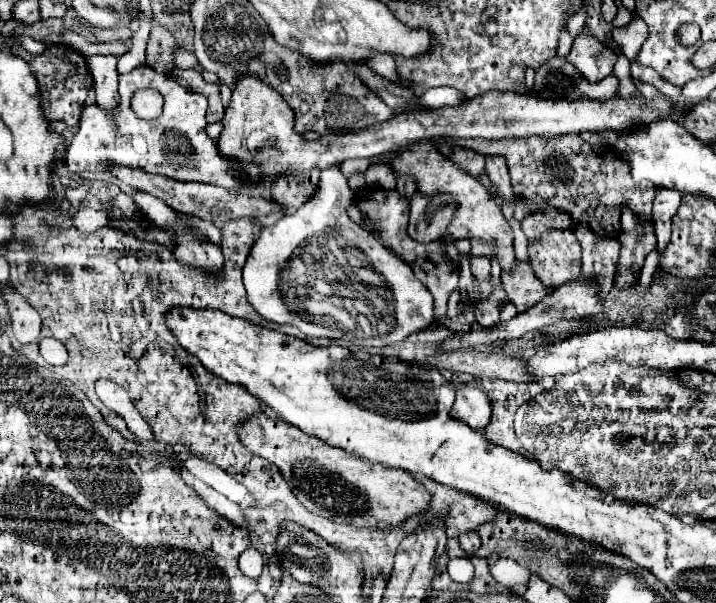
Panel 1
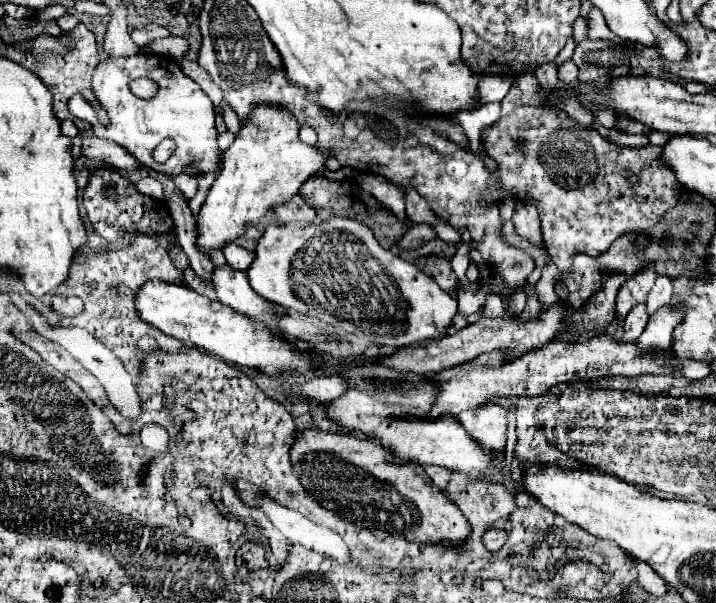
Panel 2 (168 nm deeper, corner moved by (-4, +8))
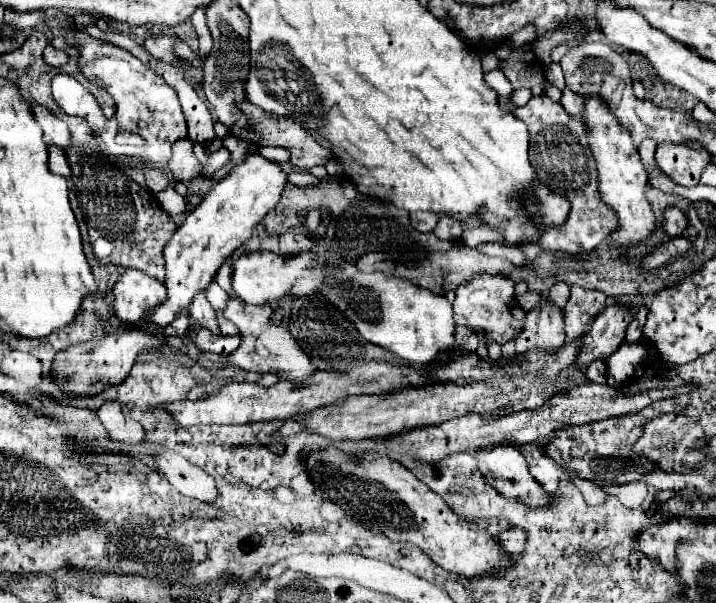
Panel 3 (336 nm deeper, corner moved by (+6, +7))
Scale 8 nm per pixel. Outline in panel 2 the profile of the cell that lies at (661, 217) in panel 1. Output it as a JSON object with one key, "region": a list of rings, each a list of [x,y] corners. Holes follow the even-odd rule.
{"region":[[[668,276],[656,278],[656,284],[654,284],[654,288],[650,290],[648,302],[646,302],[646,312],[648,312],[648,316],[652,316],[658,308],[666,306],[666,304],[670,302],[670,298],[672,298],[672,278],[668,278]]]}

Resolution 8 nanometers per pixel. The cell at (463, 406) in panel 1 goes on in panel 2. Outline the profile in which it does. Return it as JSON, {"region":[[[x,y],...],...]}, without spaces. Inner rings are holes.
{"region":[[[488,404],[474,410],[472,418],[460,418],[460,424],[470,436],[474,436],[474,440],[478,440],[478,444],[482,444],[482,448],[490,448],[490,452],[504,452],[508,428],[504,408]]]}

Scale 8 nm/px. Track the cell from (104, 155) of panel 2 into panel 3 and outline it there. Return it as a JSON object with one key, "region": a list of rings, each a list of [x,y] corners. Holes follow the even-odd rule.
{"region":[[[32,103],[32,111],[36,115],[38,125],[44,131],[46,141],[50,141],[50,143],[54,143],[58,147],[68,147],[70,145],[72,133],[70,133],[68,125],[60,117],[56,117],[54,113],[50,113],[46,107],[42,107],[38,103]]]}

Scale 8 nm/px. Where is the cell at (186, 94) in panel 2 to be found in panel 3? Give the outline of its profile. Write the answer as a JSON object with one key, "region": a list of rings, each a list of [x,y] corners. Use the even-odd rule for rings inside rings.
{"region":[[[84,31],[76,35],[74,43],[78,45],[78,51],[80,51],[78,65],[80,65],[82,75],[96,87],[102,87],[106,93],[110,93],[112,99],[116,101],[116,113],[114,117],[108,119],[112,137],[116,137],[122,131],[142,135],[152,145],[152,163],[156,165],[168,163],[172,155],[172,145],[188,137],[186,119],[184,119],[178,93],[174,91],[174,87],[170,87],[162,75],[148,69],[132,53],[120,47],[114,47],[110,43],[92,39]]]}

